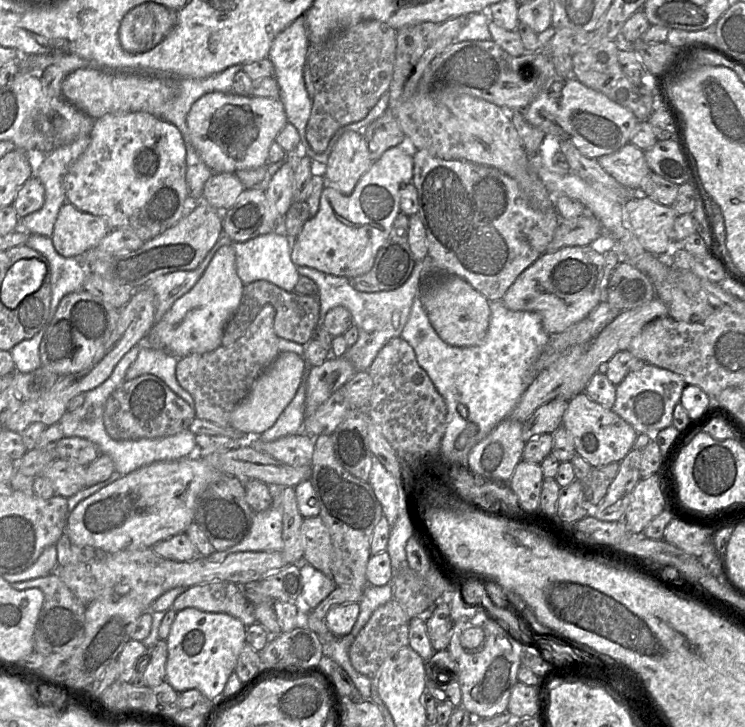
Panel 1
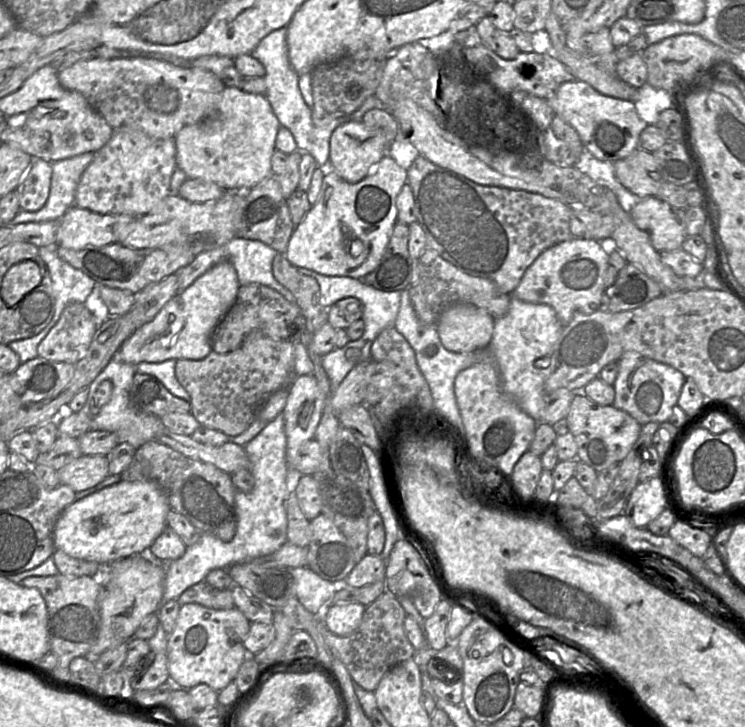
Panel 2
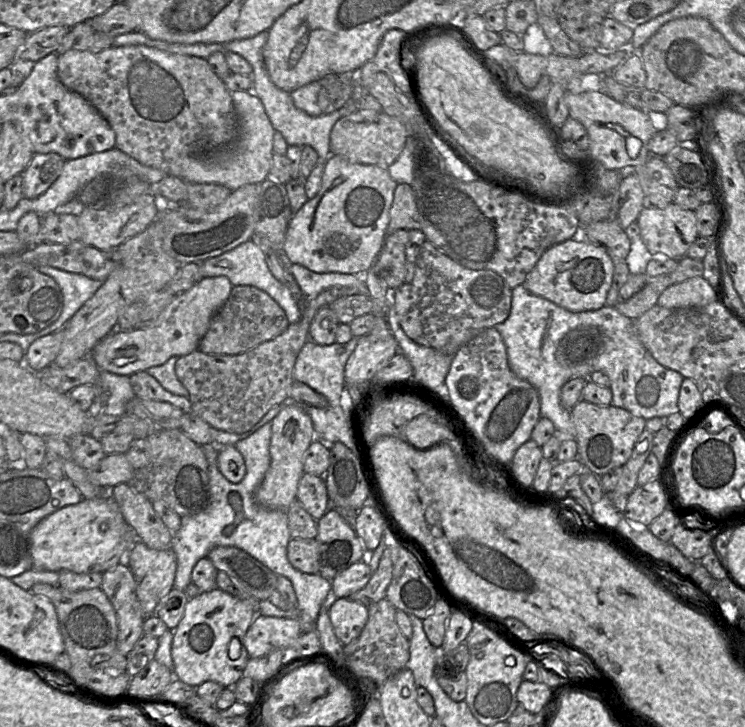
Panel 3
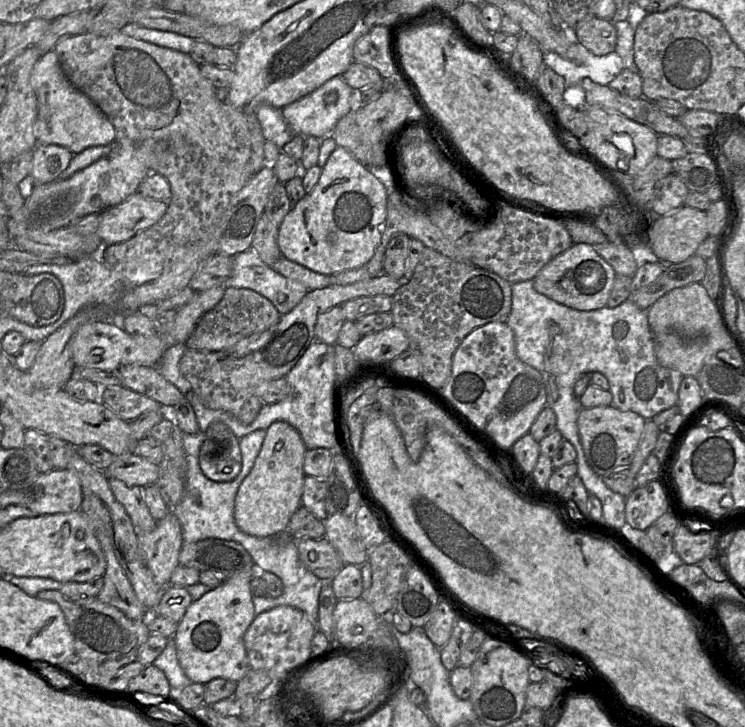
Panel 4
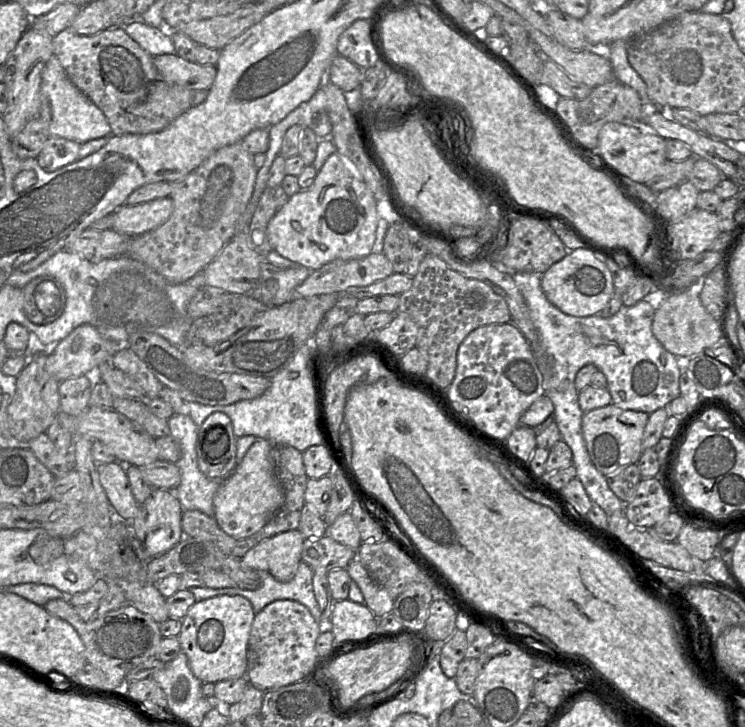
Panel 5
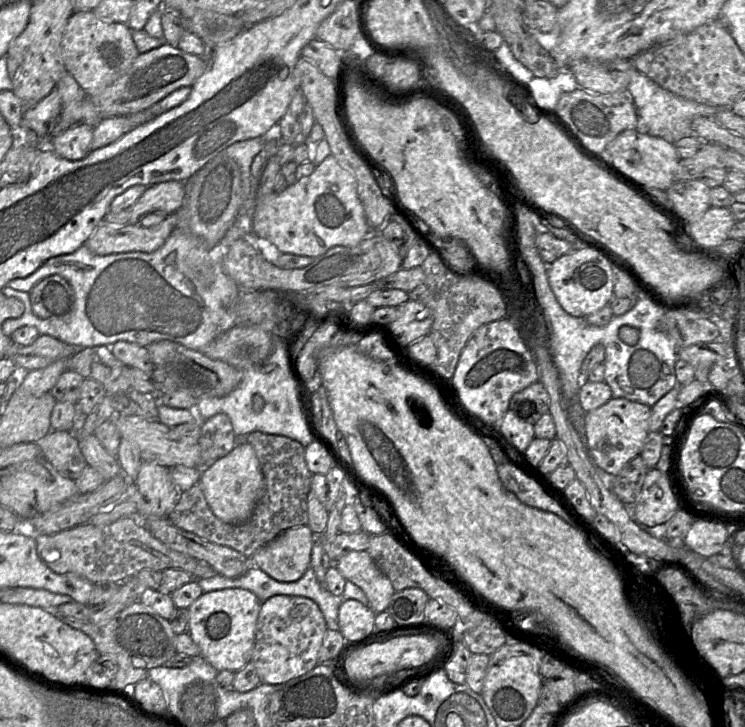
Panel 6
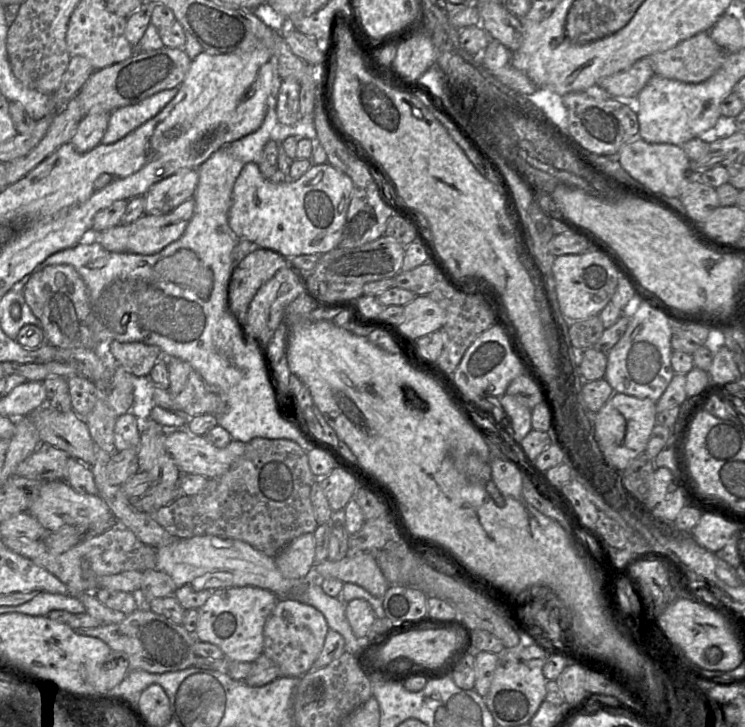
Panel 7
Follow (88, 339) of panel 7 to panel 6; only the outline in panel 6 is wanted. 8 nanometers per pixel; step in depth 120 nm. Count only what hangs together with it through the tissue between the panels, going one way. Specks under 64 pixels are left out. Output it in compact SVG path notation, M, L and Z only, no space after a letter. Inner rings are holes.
M52 275L29 292L33 313L43 320L68 319L75 309L75 293L61 276Z

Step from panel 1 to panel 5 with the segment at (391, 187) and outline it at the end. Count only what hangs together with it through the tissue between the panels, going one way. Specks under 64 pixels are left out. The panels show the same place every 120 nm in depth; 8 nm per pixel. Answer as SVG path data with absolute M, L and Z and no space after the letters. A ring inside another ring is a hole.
M337 151L317 172L313 184L289 197L268 224L273 250L310 270L336 260L368 256L375 243L378 215L374 194L350 161Z

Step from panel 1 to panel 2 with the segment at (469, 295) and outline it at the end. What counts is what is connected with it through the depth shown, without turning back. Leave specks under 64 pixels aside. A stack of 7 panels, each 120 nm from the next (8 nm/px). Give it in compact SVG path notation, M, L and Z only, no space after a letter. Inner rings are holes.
M454 304L442 311L436 329L445 349L455 353L486 348L492 338L494 318L471 304Z

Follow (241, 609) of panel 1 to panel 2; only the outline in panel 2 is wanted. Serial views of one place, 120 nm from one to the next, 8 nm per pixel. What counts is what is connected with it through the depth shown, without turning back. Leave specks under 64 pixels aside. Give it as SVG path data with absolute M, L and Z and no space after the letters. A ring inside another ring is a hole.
M205 581L197 583L178 598L180 606L188 603L197 603L211 609L226 610L235 607L231 589L219 590Z

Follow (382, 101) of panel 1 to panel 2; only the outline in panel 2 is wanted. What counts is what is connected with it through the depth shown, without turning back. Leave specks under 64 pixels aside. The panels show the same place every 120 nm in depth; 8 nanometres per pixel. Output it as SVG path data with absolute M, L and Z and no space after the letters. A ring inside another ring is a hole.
M286 27L274 30L259 42L250 55L257 59L265 68L265 75L263 78L266 85L266 92L264 96L269 101L280 125L286 127L292 133L298 151L311 154L317 166L323 166L329 159L329 141L332 132L339 125L346 122L362 122L363 115L367 111L376 107L382 108L383 106L373 95L368 97L353 113L337 117L324 126L315 126L312 121L312 110L304 102L298 87L299 75L294 71L289 62L286 37Z

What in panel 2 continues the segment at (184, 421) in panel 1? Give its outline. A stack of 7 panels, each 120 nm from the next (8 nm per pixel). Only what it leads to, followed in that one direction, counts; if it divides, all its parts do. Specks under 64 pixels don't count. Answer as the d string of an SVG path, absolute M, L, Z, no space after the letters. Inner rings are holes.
M135 373L129 393L133 410L159 419L168 413L190 413L191 404L171 394L154 376Z

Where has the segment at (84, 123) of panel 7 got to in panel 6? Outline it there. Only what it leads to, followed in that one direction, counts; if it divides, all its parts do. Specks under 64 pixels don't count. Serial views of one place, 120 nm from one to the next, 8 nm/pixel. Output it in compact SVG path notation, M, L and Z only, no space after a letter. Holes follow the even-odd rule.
M77 124L50 140L50 149L61 158L77 161L85 158L91 151L94 127L89 124Z

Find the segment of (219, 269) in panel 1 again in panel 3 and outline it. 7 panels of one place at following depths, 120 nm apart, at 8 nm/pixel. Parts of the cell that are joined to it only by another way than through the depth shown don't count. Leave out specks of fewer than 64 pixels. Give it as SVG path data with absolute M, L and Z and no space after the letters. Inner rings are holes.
M224 276L204 278L188 291L175 296L154 324L132 331L114 330L95 345L88 357L101 371L131 376L161 366L171 357L182 357L197 351L212 317L226 302L233 287Z

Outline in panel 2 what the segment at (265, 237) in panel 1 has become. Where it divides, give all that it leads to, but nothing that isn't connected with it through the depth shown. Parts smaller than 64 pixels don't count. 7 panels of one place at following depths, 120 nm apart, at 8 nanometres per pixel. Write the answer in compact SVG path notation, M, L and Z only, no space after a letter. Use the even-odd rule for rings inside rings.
M235 237L221 247L203 252L195 257L191 263L191 266L194 268L204 268L208 265L208 267L200 275L195 277L193 283L213 266L227 260L234 266L240 286L252 283L261 284L280 293L289 302L296 303L296 299L292 293L274 278L272 272L272 262L277 254L278 253L274 249L260 241Z

